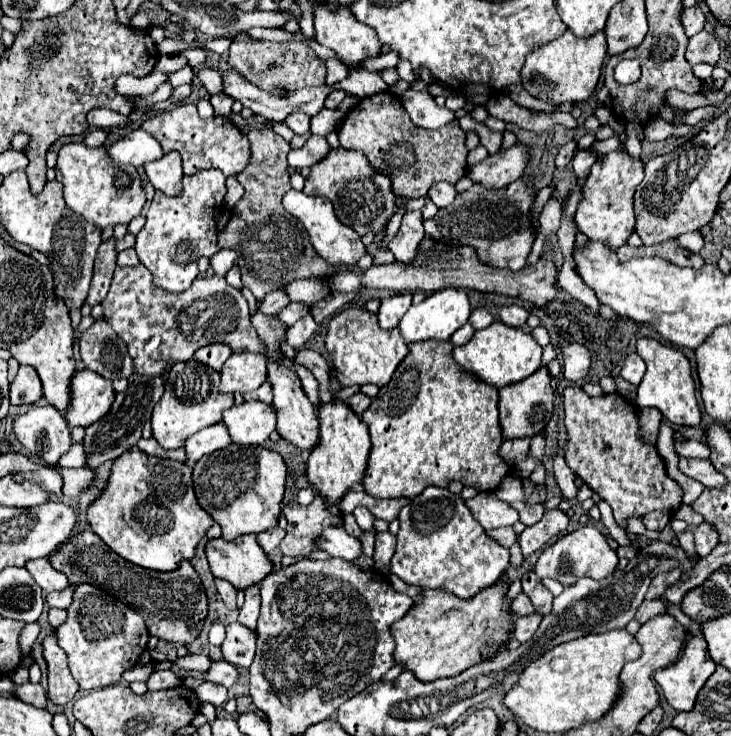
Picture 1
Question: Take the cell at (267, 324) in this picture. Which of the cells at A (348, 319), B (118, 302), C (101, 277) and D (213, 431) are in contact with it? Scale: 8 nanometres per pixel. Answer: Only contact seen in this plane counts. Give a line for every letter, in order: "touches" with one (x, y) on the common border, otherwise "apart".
A: apart
B: touches (258, 334)
C: apart
D: apart

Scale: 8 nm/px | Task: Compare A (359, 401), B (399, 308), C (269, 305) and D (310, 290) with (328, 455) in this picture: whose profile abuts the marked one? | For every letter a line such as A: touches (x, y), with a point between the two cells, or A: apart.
A: touches (352, 410)
B: apart
C: apart
D: apart

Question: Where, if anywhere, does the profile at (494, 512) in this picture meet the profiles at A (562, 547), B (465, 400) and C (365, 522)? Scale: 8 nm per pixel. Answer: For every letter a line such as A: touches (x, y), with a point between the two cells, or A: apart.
A: apart
B: touches (486, 491)
C: apart

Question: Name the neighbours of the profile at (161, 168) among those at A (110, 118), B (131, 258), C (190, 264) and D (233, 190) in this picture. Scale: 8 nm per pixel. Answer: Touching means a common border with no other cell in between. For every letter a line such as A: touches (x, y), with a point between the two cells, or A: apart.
A: apart
B: apart
C: touches (172, 195)
D: apart

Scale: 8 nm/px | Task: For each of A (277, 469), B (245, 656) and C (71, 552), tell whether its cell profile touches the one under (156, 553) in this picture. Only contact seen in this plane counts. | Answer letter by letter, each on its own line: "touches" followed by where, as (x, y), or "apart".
A: touches (196, 497)
B: apart
C: touches (131, 561)

